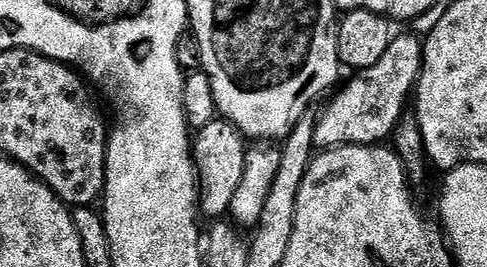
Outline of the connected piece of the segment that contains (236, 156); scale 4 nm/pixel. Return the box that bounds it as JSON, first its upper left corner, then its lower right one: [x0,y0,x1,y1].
[191,118,247,218]

